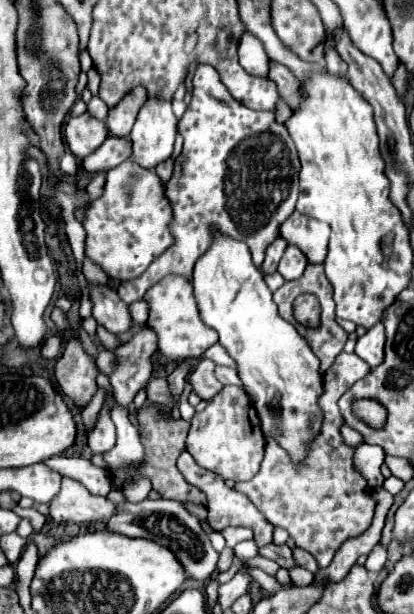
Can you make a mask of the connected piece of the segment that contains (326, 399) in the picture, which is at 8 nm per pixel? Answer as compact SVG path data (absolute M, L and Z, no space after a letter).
M340 353L334 365L324 373L326 389L320 397L324 427L320 439L316 441L316 447L312 447L310 459L304 465L294 467L288 459L288 453L282 447L276 447L272 439L268 439L260 473L252 481L234 485L236 491L244 493L256 505L268 523L286 529L296 547L310 551L320 567L330 565L334 553L346 539L358 537L370 527L376 509L372 487L354 467L356 447L346 445L340 435L344 417L338 409L338 399L348 391L348 387L352 387L358 379L364 379L368 373L368 363L364 363L356 353Z

